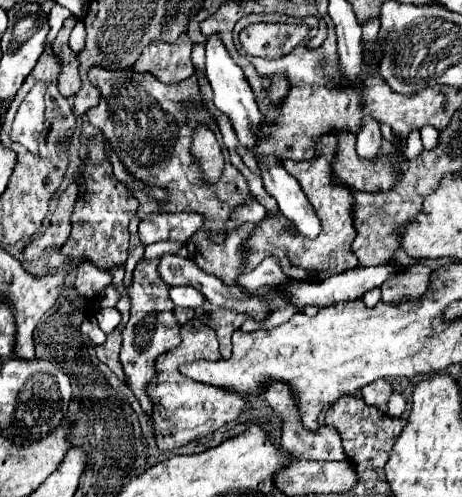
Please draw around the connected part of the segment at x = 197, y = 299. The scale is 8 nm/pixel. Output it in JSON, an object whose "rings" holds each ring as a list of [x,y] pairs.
{"rings":[[[170,287],[170,299],[178,307],[190,307],[190,309],[200,309],[204,305],[204,297],[194,289],[194,287]]]}

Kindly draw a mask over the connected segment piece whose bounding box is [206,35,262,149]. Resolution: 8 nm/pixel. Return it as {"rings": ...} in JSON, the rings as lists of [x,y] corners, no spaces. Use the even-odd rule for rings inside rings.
{"rings":[[[210,35],[208,43],[206,43],[206,77],[214,91],[214,105],[230,119],[240,145],[244,145],[246,149],[254,149],[256,137],[260,131],[260,123],[262,123],[262,115],[254,101],[254,93],[244,77],[244,71],[232,61],[230,53],[226,51],[226,47],[222,45],[222,41],[216,35]]]}

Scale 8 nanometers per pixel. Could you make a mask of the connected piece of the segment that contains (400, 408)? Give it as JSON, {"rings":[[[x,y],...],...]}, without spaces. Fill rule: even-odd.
{"rings":[[[392,393],[390,395],[390,401],[388,401],[388,413],[392,415],[392,417],[400,417],[402,413],[404,413],[404,409],[406,409],[406,399],[400,395],[400,393]]]}

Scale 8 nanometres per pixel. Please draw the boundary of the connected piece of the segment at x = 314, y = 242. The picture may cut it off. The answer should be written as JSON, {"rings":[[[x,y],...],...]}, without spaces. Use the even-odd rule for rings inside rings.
{"rings":[[[328,133],[326,137],[322,137],[322,141],[318,141],[318,145],[314,149],[314,157],[310,161],[282,161],[284,169],[300,183],[302,191],[310,199],[314,213],[318,213],[318,219],[322,221],[322,233],[316,239],[310,239],[310,245],[308,245],[308,241],[298,233],[298,229],[294,229],[294,225],[290,221],[286,221],[286,217],[280,217],[280,213],[266,215],[254,227],[252,235],[242,243],[242,249],[246,251],[242,273],[252,271],[268,255],[278,257],[284,275],[288,279],[296,279],[296,281],[308,281],[312,277],[328,279],[330,275],[358,267],[358,259],[350,251],[350,245],[356,237],[356,229],[352,223],[354,199],[352,199],[352,193],[348,187],[330,183],[332,179],[336,181],[336,177],[332,175],[332,161],[334,161],[334,153],[336,153],[336,143],[338,143],[336,135]]]}

